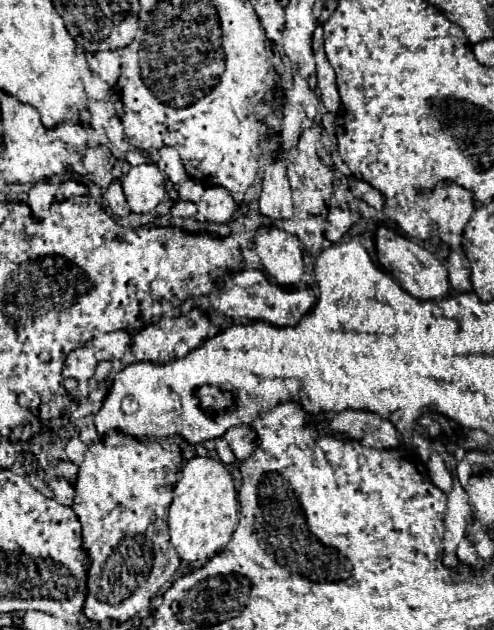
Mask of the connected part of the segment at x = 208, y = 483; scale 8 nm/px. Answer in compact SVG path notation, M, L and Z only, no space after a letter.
M192 458L180 470L174 500L168 514L168 536L184 562L204 560L214 556L230 538L238 524L238 496L228 470L210 458Z

